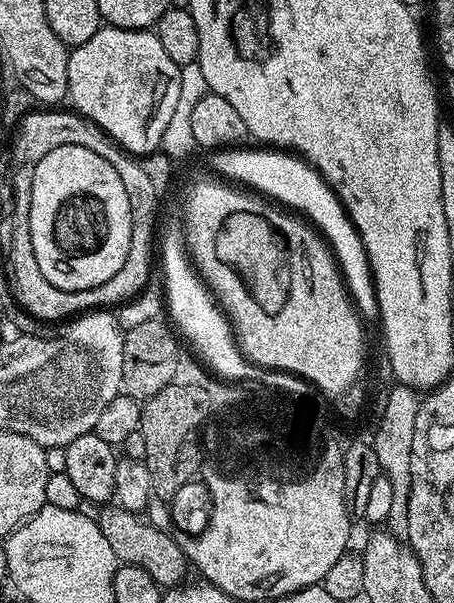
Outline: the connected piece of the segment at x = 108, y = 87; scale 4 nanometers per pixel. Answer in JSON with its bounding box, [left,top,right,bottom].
[68,26,180,153]

